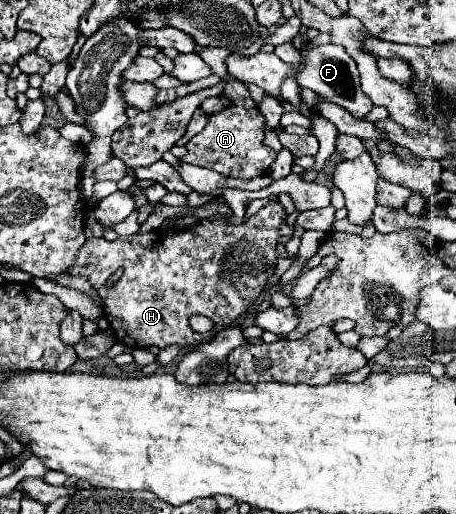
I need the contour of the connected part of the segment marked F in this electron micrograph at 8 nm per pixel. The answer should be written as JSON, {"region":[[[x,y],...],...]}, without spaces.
{"region":[[[295,34],[291,38],[291,44],[295,50],[299,50],[303,64],[305,64],[301,68],[301,72],[297,74],[297,84],[301,88],[311,88],[313,92],[321,94],[323,98],[329,98],[331,102],[335,102],[337,106],[341,106],[349,114],[353,114],[353,118],[365,120],[365,116],[373,108],[373,102],[369,102],[369,96],[363,94],[363,90],[361,90],[359,70],[357,70],[357,64],[353,62],[353,58],[349,58],[349,54],[345,54],[345,50],[341,50],[339,46],[333,46],[333,44],[315,46],[313,42],[309,42],[305,38],[305,34]]]}

